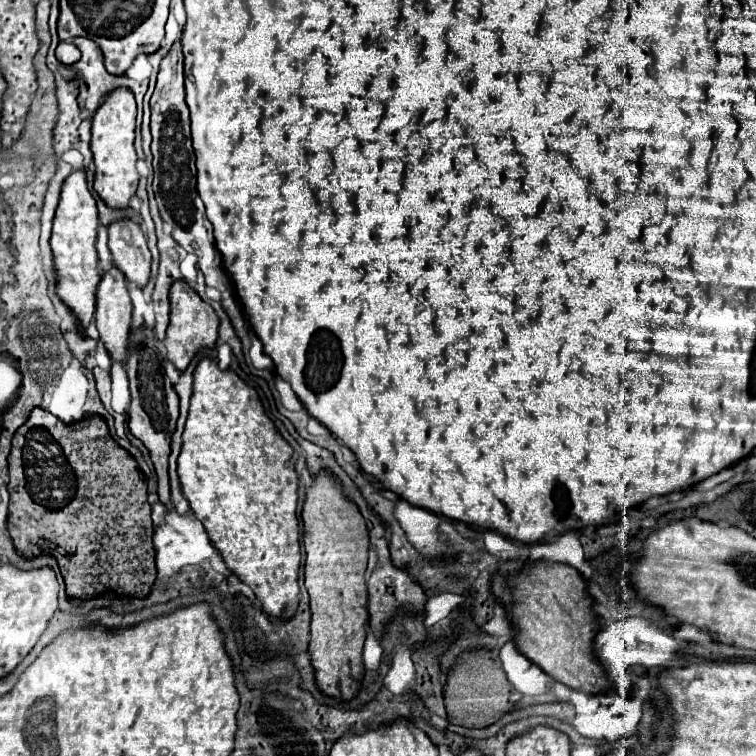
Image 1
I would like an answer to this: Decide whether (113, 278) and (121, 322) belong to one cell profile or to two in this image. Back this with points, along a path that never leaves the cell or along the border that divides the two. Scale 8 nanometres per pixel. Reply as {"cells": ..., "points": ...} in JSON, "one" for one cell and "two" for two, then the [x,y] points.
{"cells":"one","points":[[110,299]]}

